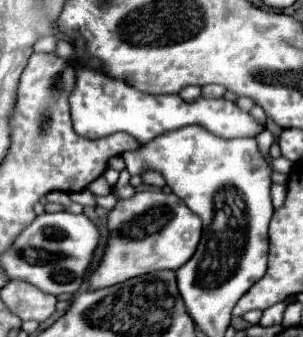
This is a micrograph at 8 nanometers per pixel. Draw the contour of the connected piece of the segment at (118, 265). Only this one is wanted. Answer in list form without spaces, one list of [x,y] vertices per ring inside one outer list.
[[[141,190],[133,198],[117,200],[109,212],[109,244],[101,266],[89,274],[89,288],[99,290],[135,276],[159,270],[177,270],[195,252],[201,238],[201,218],[193,214],[175,194]]]

